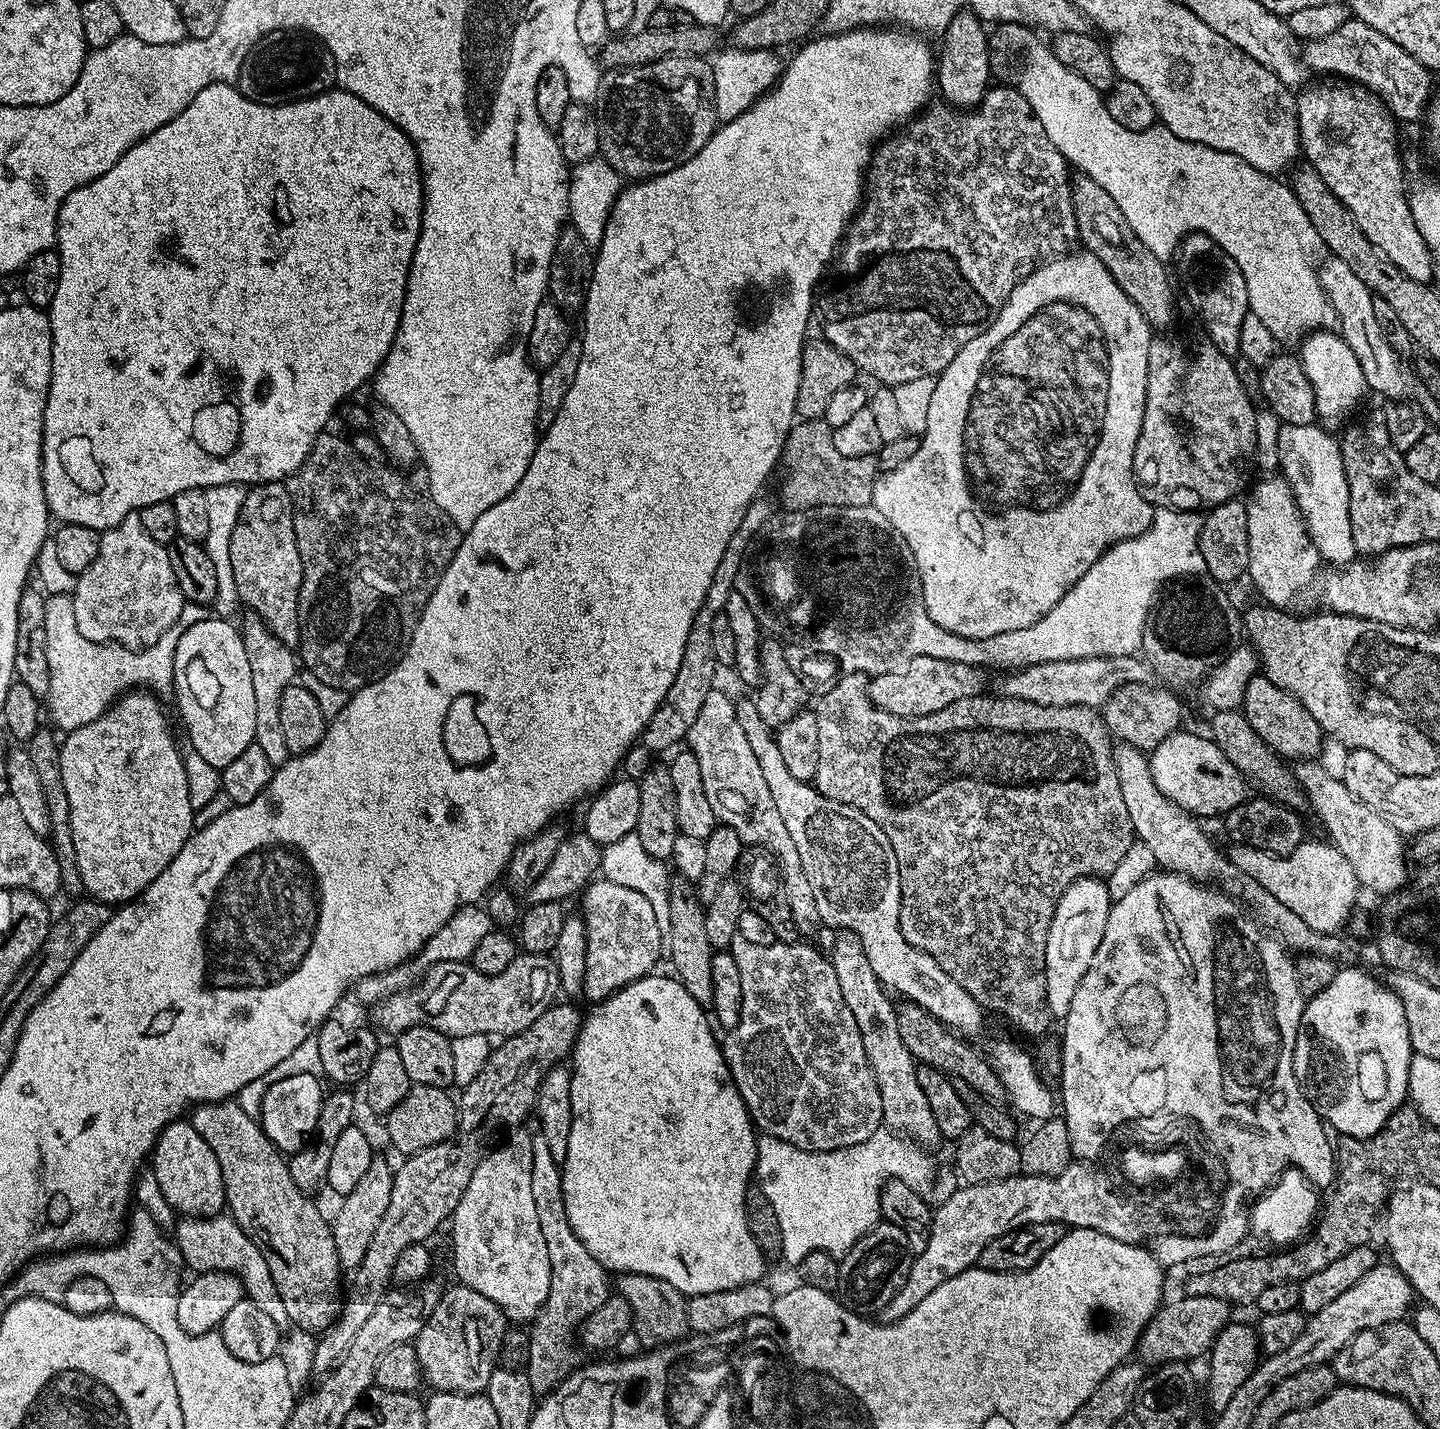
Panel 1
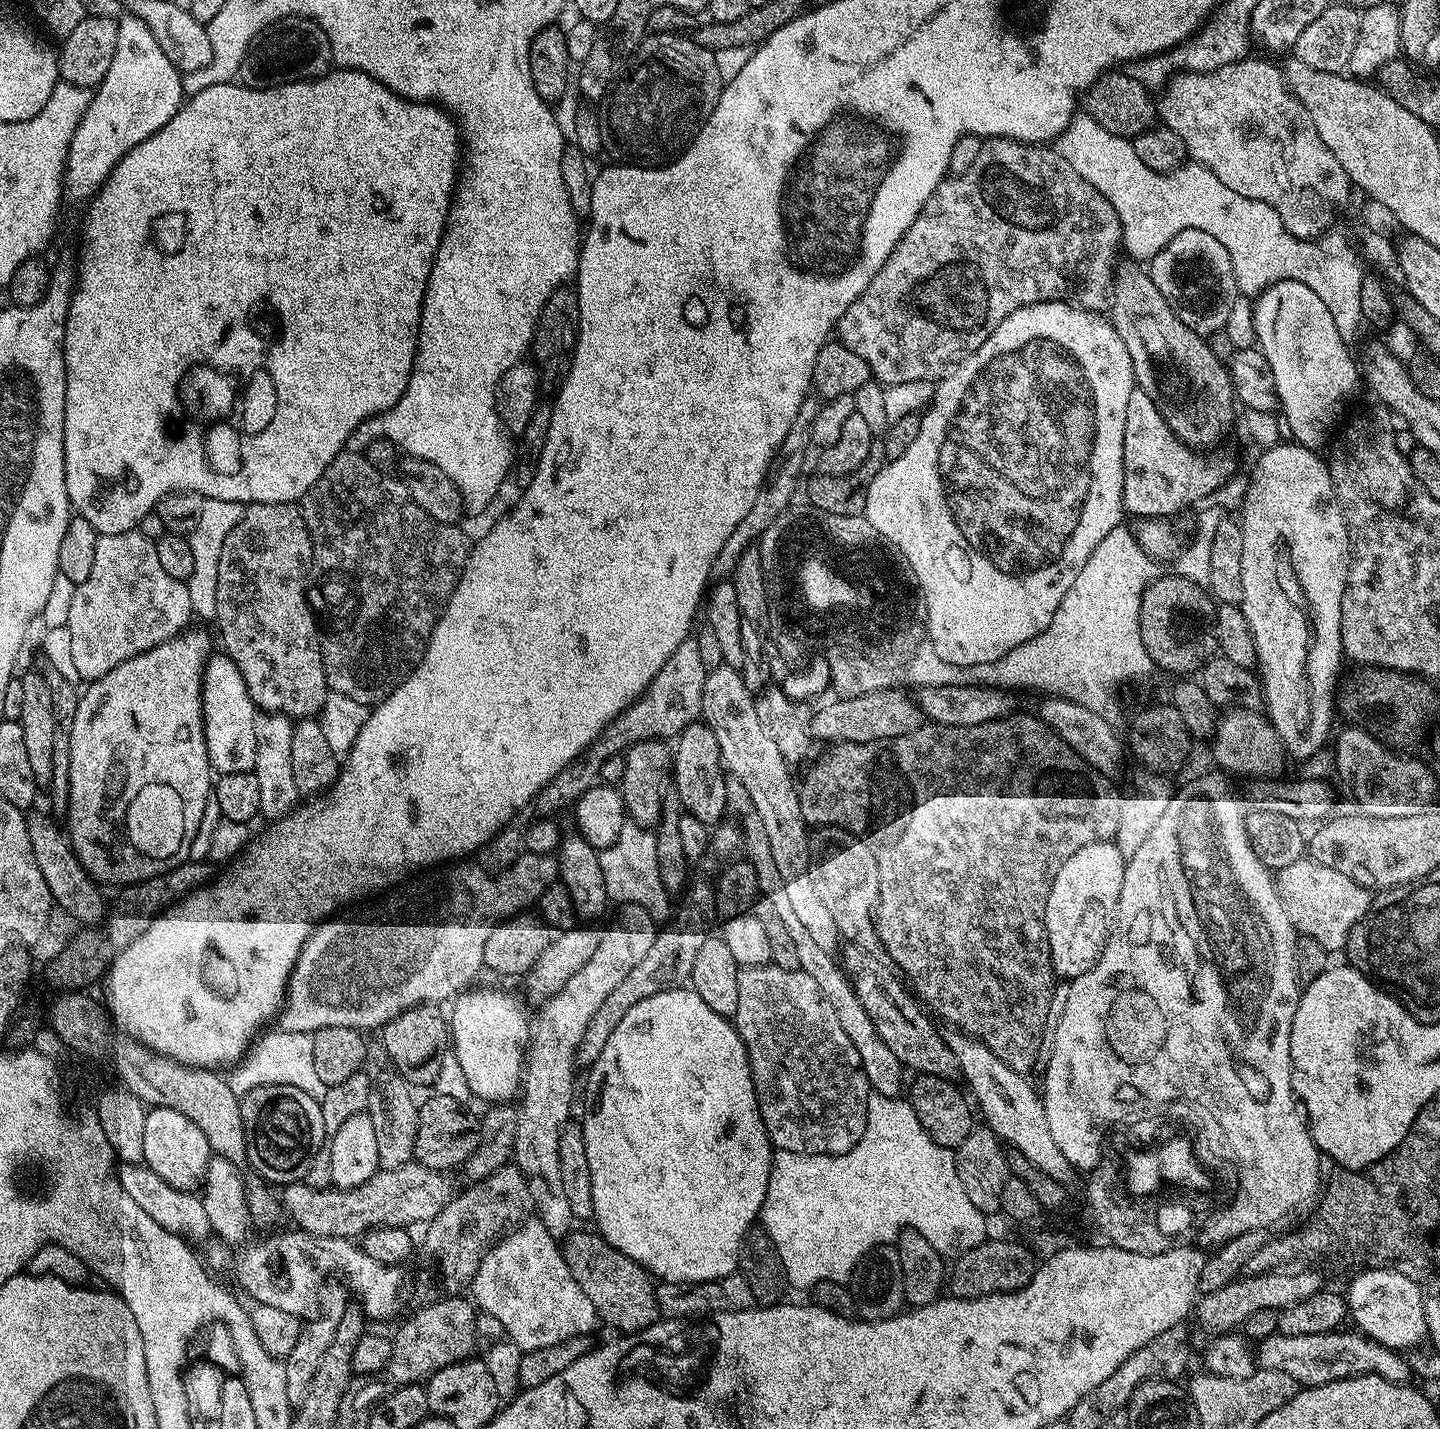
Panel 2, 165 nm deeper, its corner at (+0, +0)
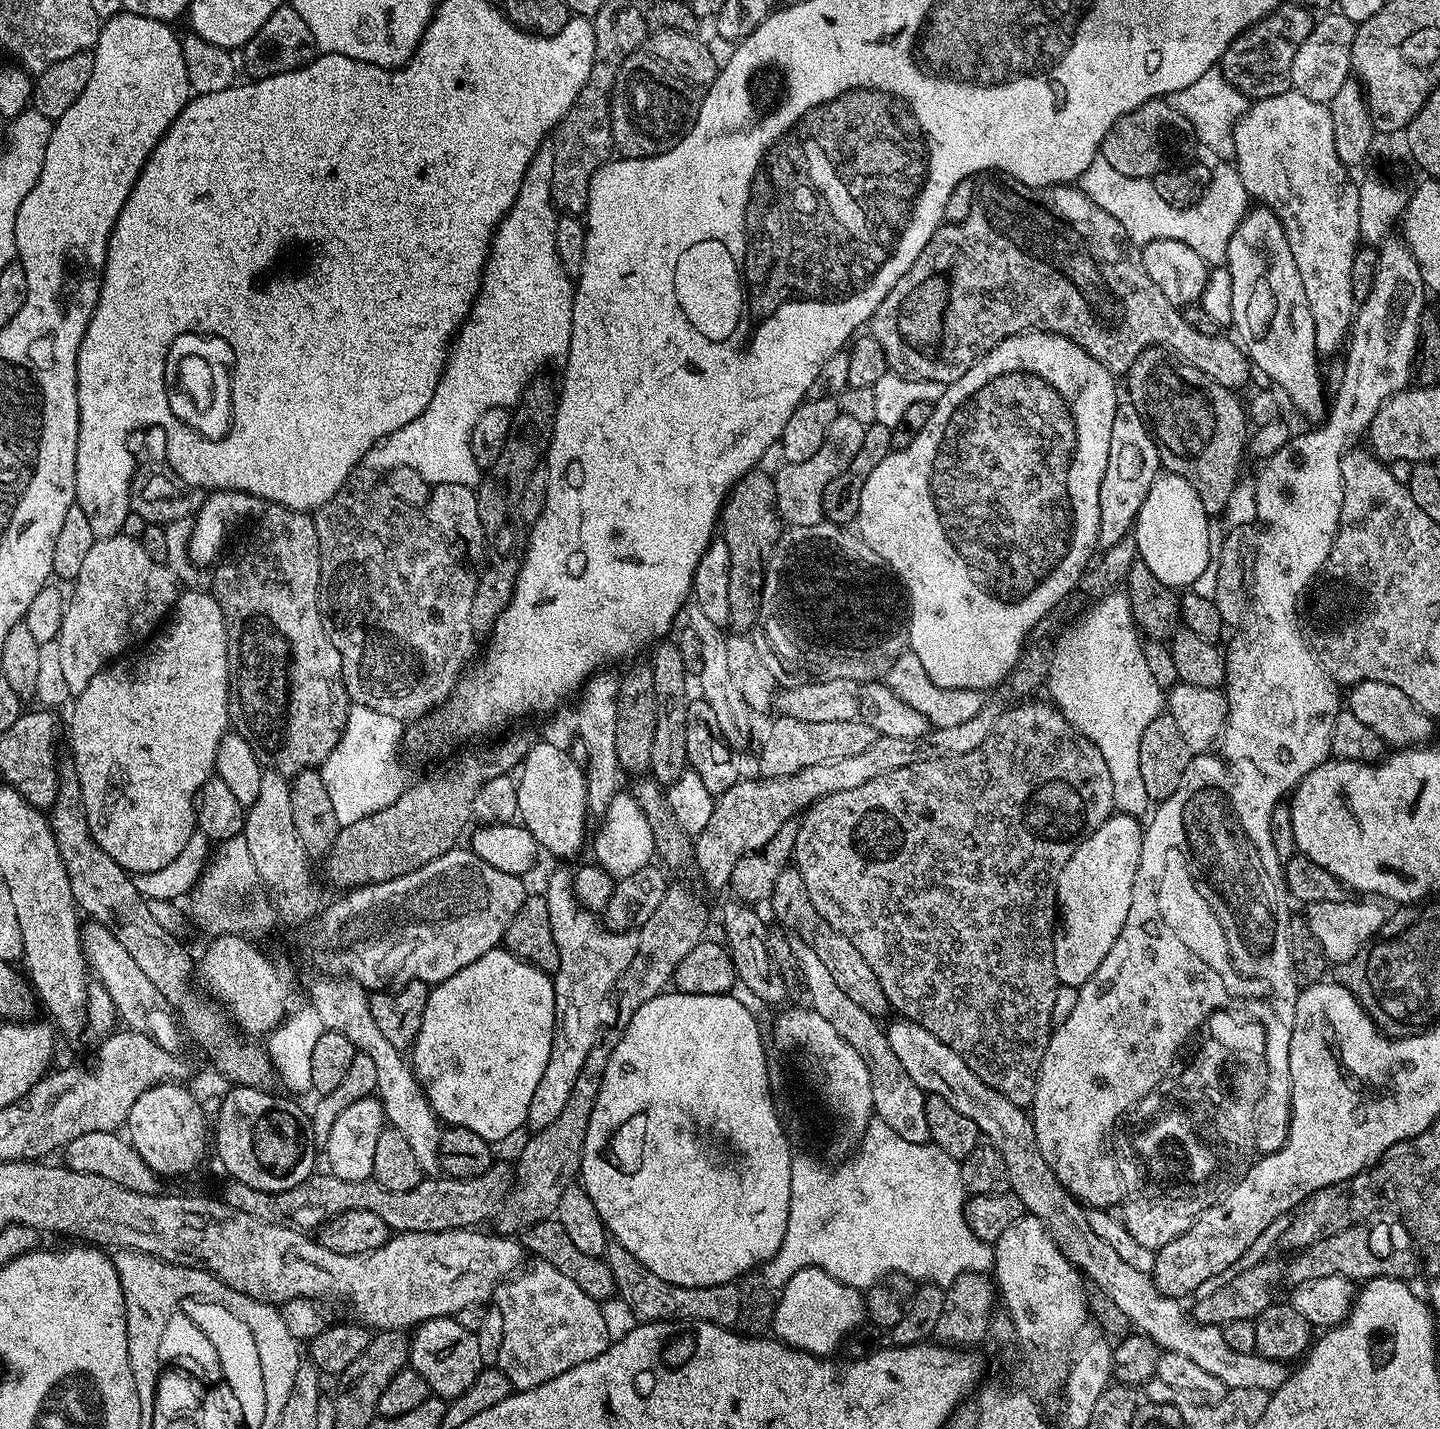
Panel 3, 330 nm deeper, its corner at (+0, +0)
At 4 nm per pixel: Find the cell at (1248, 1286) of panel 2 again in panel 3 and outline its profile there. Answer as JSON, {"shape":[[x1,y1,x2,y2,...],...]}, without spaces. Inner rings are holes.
{"shape":[[1364,1231,1330,1234,1330,1238,1322,1242,1314,1242,1309,1248,1301,1248,1293,1256,1296,1257,1290,1262,1287,1261,1286,1264,1286,1280,1289,1280,1289,1285,1292,1286,1305,1284,1314,1278,1330,1278,1331,1276,1346,1276,1353,1282,1367,1282,1375,1280,1377,1276,1412,1282,1416,1271,1419,1273,1422,1268,1421,1257,1408,1246,1404,1246,1399,1255,1376,1257,1369,1246,1366,1246]]}

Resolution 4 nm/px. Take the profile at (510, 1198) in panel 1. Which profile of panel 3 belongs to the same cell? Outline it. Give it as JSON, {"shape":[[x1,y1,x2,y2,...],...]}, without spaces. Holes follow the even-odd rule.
{"shape":[[543,1262,530,1264,503,1280,494,1293,494,1307,502,1314,502,1350,498,1350,495,1367,506,1374,518,1392,542,1386,542,1382,550,1382,550,1378,558,1378,558,1374,598,1358,610,1343,597,1300,578,1290,554,1266]]}

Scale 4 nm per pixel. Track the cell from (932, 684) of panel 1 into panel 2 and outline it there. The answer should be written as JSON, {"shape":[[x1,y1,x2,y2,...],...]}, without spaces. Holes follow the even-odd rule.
{"shape":[[900,690,871,692,868,696,836,698,833,704,821,703,812,714,811,739,829,740,829,745,865,744,875,740,889,740,916,731,922,724,922,713]]}

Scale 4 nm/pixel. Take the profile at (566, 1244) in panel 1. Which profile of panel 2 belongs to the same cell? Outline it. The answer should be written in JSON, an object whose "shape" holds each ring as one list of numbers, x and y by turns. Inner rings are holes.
{"shape":[[639,906,629,908,632,909,621,918,620,924,614,925,609,932,605,931,601,935,598,950,594,950,590,962,582,965,556,993,541,1003,544,1005,540,1008,540,1021,538,1019,535,1021,534,1037,526,1054,522,1091,518,1096,520,1109,514,1112,516,1129,514,1130,513,1157,528,1179,535,1215,546,1226,548,1233,557,1238,567,1236,574,1228,570,1202,566,1199,566,1190,562,1190,562,1166,558,1162,558,1138,571,1117,568,1115,572,1112,572,1091,576,1088,576,1070,578,1071,576,1055,582,1046,586,1028,590,1026,594,1014,598,1014,598,1008,602,1006,602,1002,606,1002,614,986,618,986,618,982,622,982,622,978,626,978,626,974,630,974,630,970,638,966,641,958,646,958,646,950,650,950,658,931,657,921,652,919,652,915,645,908]]}

